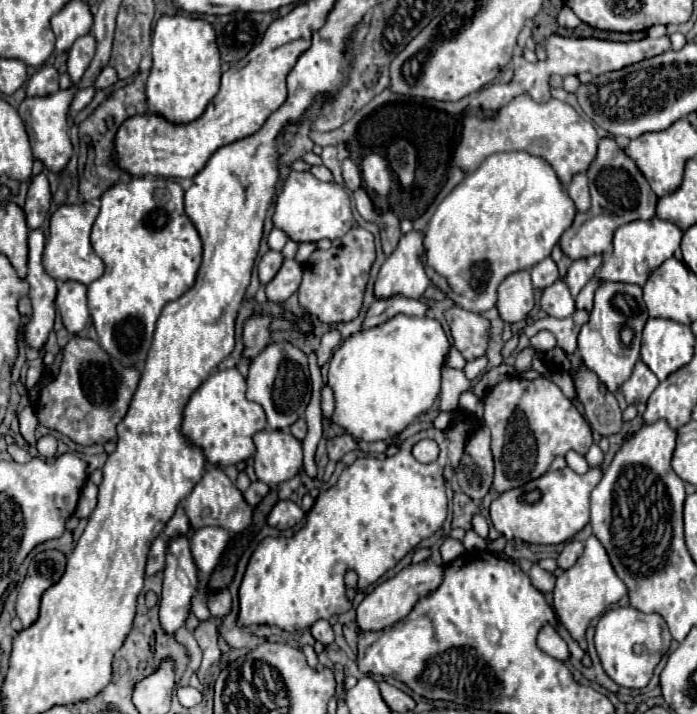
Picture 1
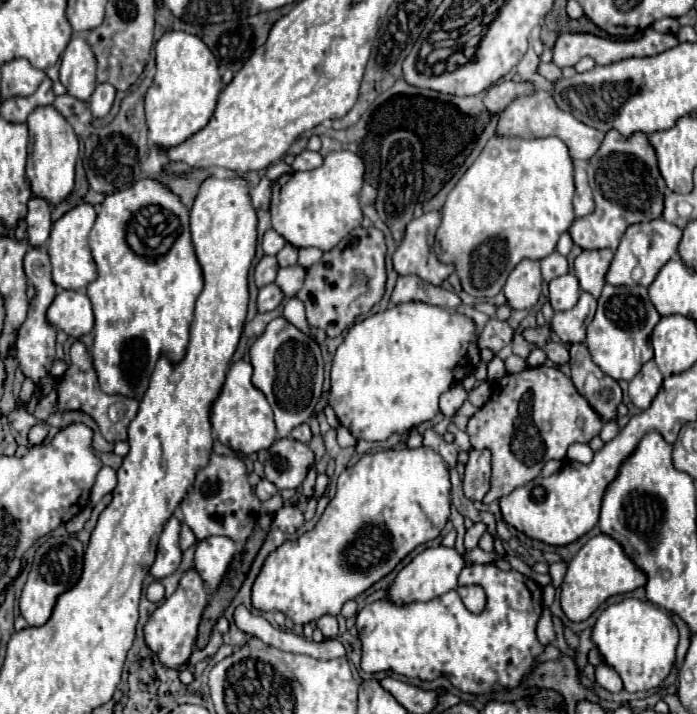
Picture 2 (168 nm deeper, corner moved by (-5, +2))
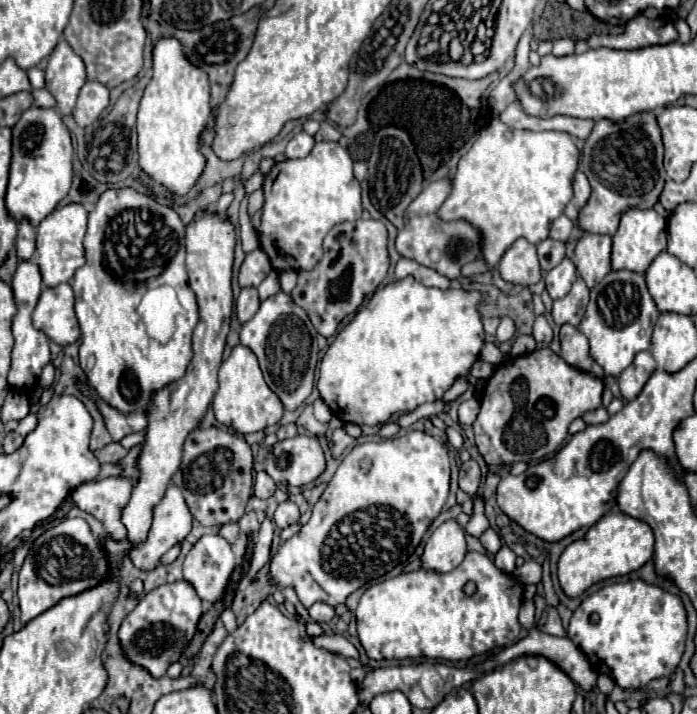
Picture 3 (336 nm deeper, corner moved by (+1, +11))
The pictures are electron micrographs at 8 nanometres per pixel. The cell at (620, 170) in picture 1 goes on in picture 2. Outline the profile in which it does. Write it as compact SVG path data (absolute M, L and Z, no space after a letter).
M610 129L596 155L588 161L588 183L596 209L592 215L576 219L568 231L572 241L582 249L616 249L628 225L662 215L666 185L658 171L654 149L642 133L622 137L616 129Z

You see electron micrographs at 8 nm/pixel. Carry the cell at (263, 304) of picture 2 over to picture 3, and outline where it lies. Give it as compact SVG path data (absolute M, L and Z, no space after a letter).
M242 288L240 296L236 298L236 318L240 324L246 324L256 310L260 308L260 300L258 300L258 292L256 288Z

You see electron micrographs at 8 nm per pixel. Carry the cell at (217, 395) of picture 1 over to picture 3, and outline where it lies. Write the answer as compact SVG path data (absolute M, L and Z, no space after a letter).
M238 344L230 352L228 360L222 362L220 366L220 388L212 400L212 408L214 408L216 420L236 430L238 434L250 434L250 432L258 432L268 426L274 426L280 422L284 414L284 406L280 404L280 398L264 382L256 354L242 344Z

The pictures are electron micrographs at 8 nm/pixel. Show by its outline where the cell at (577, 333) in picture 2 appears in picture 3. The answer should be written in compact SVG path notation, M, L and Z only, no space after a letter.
M576 280L572 284L572 290L560 298L560 300L554 300L554 308L552 308L552 318L558 326L562 324L572 324L572 326L578 326L580 320L584 317L585 308L589 302L590 290L584 280Z

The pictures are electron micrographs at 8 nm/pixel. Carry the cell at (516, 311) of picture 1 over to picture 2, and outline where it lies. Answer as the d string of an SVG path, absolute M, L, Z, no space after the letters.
M524 259L522 263L516 265L516 269L510 273L504 285L508 307L530 311L538 303L540 287L542 287L540 263L532 259Z

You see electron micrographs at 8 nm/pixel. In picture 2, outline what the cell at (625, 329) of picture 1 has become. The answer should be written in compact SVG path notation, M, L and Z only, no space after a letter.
M604 285L598 299L598 311L586 329L586 347L592 355L592 361L612 379L630 381L640 371L640 367L654 355L650 349L650 333L658 319L660 315L648 299L646 287Z

